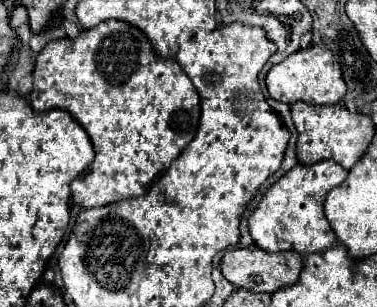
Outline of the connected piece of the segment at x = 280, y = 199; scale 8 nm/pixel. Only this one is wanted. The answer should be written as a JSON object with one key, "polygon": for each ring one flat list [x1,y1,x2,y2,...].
{"polygon":[[333,160,293,166,263,194,261,202,249,216,249,232,255,244,267,252,295,250,303,256,327,250,333,242,337,242,337,236,323,214,323,202,327,192,339,186,345,178,347,170]]}

